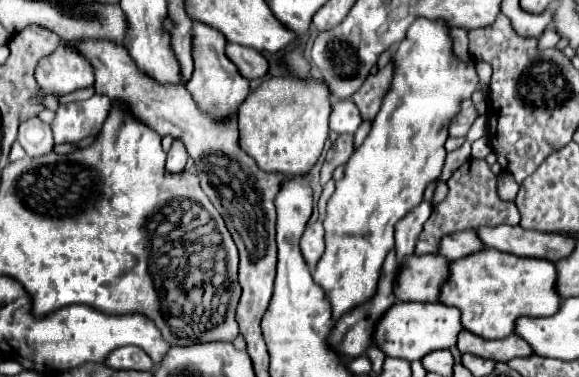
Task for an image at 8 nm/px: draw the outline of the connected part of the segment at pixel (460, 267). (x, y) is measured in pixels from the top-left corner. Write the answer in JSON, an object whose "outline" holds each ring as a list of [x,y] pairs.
{"outline":[[[484,249],[484,251],[476,251],[476,255],[466,255],[464,259],[456,259],[448,267],[450,267],[450,277],[440,287],[438,301],[444,305],[458,307],[462,313],[460,317],[462,327],[466,331],[472,331],[474,335],[480,335],[482,339],[504,339],[512,335],[518,317],[550,317],[558,311],[560,297],[556,293],[556,267],[552,261],[516,257],[496,249]]]}

